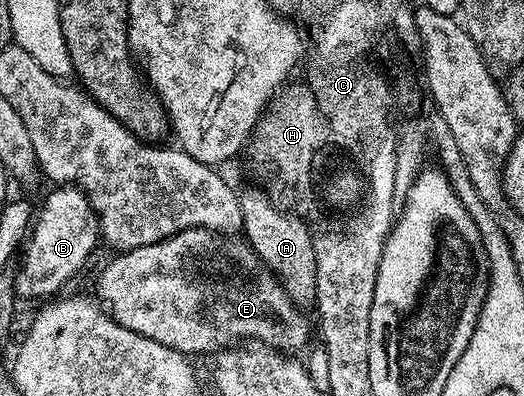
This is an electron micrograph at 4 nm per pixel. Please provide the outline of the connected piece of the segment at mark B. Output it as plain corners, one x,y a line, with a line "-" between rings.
62,184
53,190
49,202
36,214
23,249
25,262
19,265
17,275
17,291
22,298
47,299
60,294
60,289
85,268
87,259
99,245
99,218
84,190
72,184

